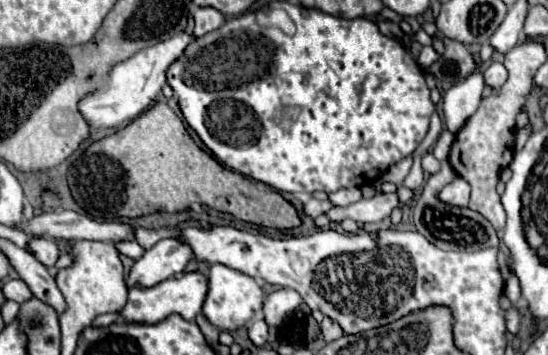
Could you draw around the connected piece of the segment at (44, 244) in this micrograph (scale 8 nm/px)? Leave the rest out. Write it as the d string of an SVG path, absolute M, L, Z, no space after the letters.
M35 237L35 239L29 239L27 247L25 247L33 257L37 257L45 267L49 265L55 265L57 257L59 257L59 249L57 245L47 239L47 237Z

